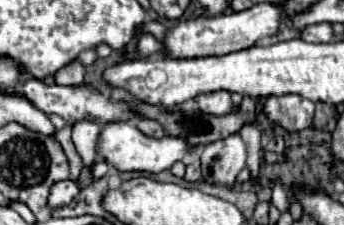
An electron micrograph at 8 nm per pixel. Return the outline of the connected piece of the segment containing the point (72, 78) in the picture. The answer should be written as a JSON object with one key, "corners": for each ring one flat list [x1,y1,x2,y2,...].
{"corners":[[73,60,55,74,55,84,59,84,59,86,79,86,83,82,83,76,85,76,85,66,79,64,77,60]]}

